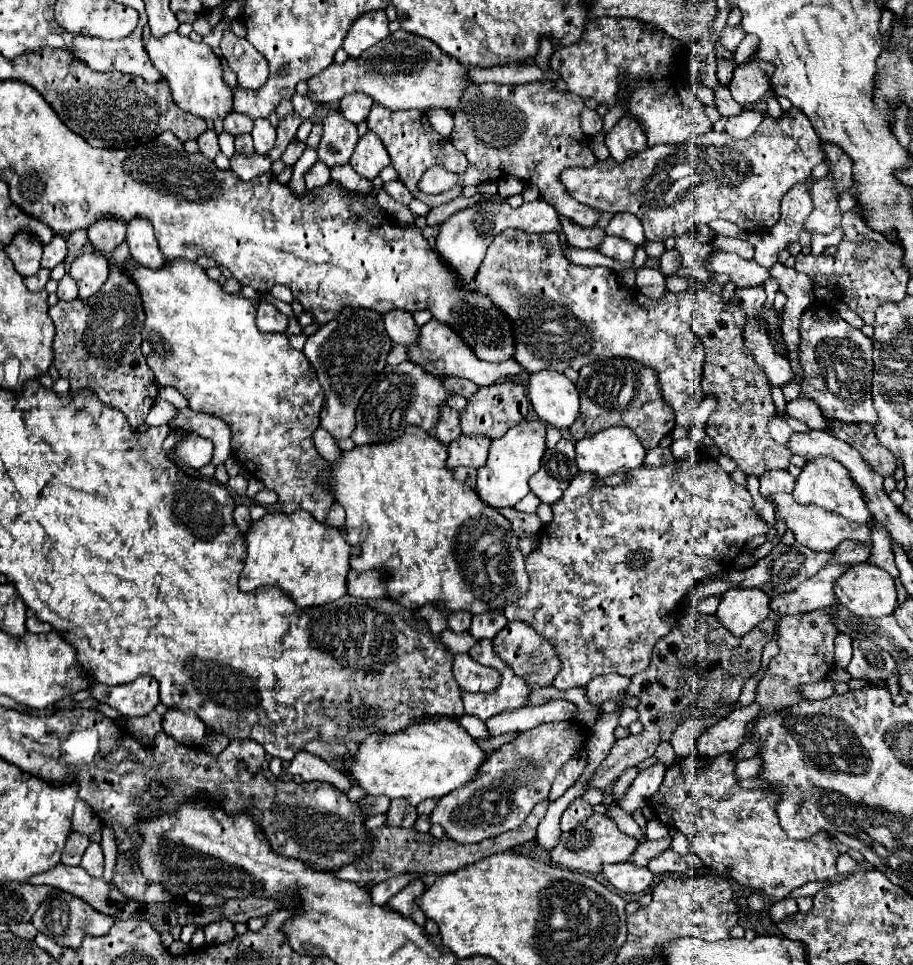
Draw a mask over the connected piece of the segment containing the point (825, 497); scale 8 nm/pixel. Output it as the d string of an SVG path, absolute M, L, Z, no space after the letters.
M818 457L814 461L808 461L800 473L800 477L796 479L796 487L794 487L794 497L796 501L800 501L802 505L818 505L822 509L828 509L832 513L840 513L842 517L846 517L848 521L856 521L856 523L864 523L870 525L874 521L872 511L868 509L866 503L866 495L864 491L856 485L856 481L852 481L848 469L844 469L844 465L836 463L830 457Z

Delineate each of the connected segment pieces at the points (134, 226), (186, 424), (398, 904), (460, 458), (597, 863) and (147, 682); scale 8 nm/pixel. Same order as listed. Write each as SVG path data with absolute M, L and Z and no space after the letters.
M136 217L128 223L126 243L130 245L130 259L138 265L160 269L166 263L166 257L160 253L158 241L154 237L154 229L146 219Z
M178 409L178 413L170 419L170 429L184 429L188 433L196 433L200 437L212 439L214 443L214 453L212 453L212 463L220 465L232 455L232 431L230 427L220 421L214 415L206 413L196 413L190 409Z
M416 879L416 881L412 881L406 889L402 889L398 895L394 895L394 897L388 901L388 907L392 907L394 911L398 911L398 913L402 913L402 915L406 915L406 917L410 917L410 919L414 919L418 925L424 925L426 915L424 915L424 911L418 909L418 905L416 905L416 901L418 901L420 895L424 893L424 889L426 889L424 881L422 881L422 879Z
M462 435L448 447L448 469L456 469L462 465L474 469L484 467L488 459L488 447L490 439L484 435L474 435L474 437Z
M594 813L586 823L582 823L576 829L560 835L558 845L550 851L550 861L560 865L560 867L572 869L572 871L594 875L594 873L600 873L600 867L604 863L628 861L628 857L632 855L636 845L638 845L638 841L634 837L628 837L626 833L622 833L618 829L618 825L608 815Z
M142 675L128 685L104 685L92 681L90 693L96 701L110 705L124 717L148 715L158 703L158 681L154 677Z

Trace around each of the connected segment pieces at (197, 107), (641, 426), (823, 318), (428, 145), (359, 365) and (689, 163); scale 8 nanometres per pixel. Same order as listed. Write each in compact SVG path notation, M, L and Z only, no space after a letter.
M168 33L160 39L150 37L150 41L146 43L146 51L156 69L168 81L172 97L182 111L192 113L204 121L216 121L232 113L232 89L224 81L220 59L206 43L194 43L178 33Z
M616 357L594 363L592 367L588 365L580 369L576 389L580 393L580 417L568 431L574 441L592 437L614 425L626 425L640 437L646 449L652 449L674 429L674 413L660 395L656 373L636 361Z
M812 303L800 317L798 361L804 369L804 377L800 383L792 379L782 387L786 401L806 395L818 403L826 419L870 425L878 421L870 397L872 341L824 303Z
M372 105L366 123L368 123L368 129L374 131L380 137L380 141L384 143L384 147L386 147L390 159L392 159L392 167L398 173L398 179L410 189L410 193L414 195L414 199L420 199L426 205L436 207L436 205L442 205L442 203L450 203L450 201L454 201L456 197L462 195L462 187L460 185L456 185L456 187L440 193L438 197L422 195L418 191L418 187L416 187L420 175L428 167L432 167L432 165L442 165L448 171L458 173L458 175L464 173L464 169L468 169L468 159L464 157L464 153L460 153L446 137L442 137L440 133L436 133L432 129L428 117L424 117L422 113L416 113L416 111L400 111L400 113L396 113L396 111L388 111L388 109L380 107L380 105Z
M344 309L340 317L322 325L304 345L304 355L312 363L324 389L324 405L320 411L320 427L334 439L348 439L356 427L356 409L360 397L372 379L384 369L392 343L386 335L382 315L370 309Z
M792 107L782 121L766 117L756 133L742 141L714 131L712 137L702 137L701 141L701 135L694 134L692 145L648 147L622 165L610 157L596 161L590 169L566 169L560 179L576 201L614 214L630 211L642 221L650 241L664 241L666 237L694 233L698 223L710 223L712 219L732 221L744 231L770 229L780 219L782 195L792 185L802 183L822 159L820 139L808 117Z

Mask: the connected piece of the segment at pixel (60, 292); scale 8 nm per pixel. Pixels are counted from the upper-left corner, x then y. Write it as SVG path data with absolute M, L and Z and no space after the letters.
M66 273L66 275L58 281L56 295L58 295L58 299L64 299L64 301L72 301L72 299L78 297L78 287L76 287L76 281L72 281L70 273Z

